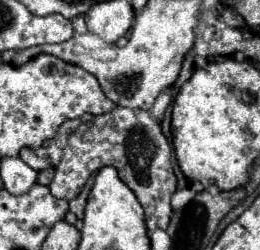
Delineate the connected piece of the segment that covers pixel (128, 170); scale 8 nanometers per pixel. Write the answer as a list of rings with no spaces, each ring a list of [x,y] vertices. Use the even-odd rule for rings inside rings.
[[[117,106],[111,114],[95,116],[91,122],[83,122],[75,132],[71,132],[69,142],[63,150],[63,158],[55,168],[55,178],[49,190],[55,198],[73,200],[79,196],[81,188],[105,166],[113,166],[119,178],[133,190],[137,200],[143,204],[145,220],[149,230],[167,228],[171,218],[171,194],[177,190],[177,178],[171,166],[171,146],[161,130],[161,124],[147,110],[131,110]]]

